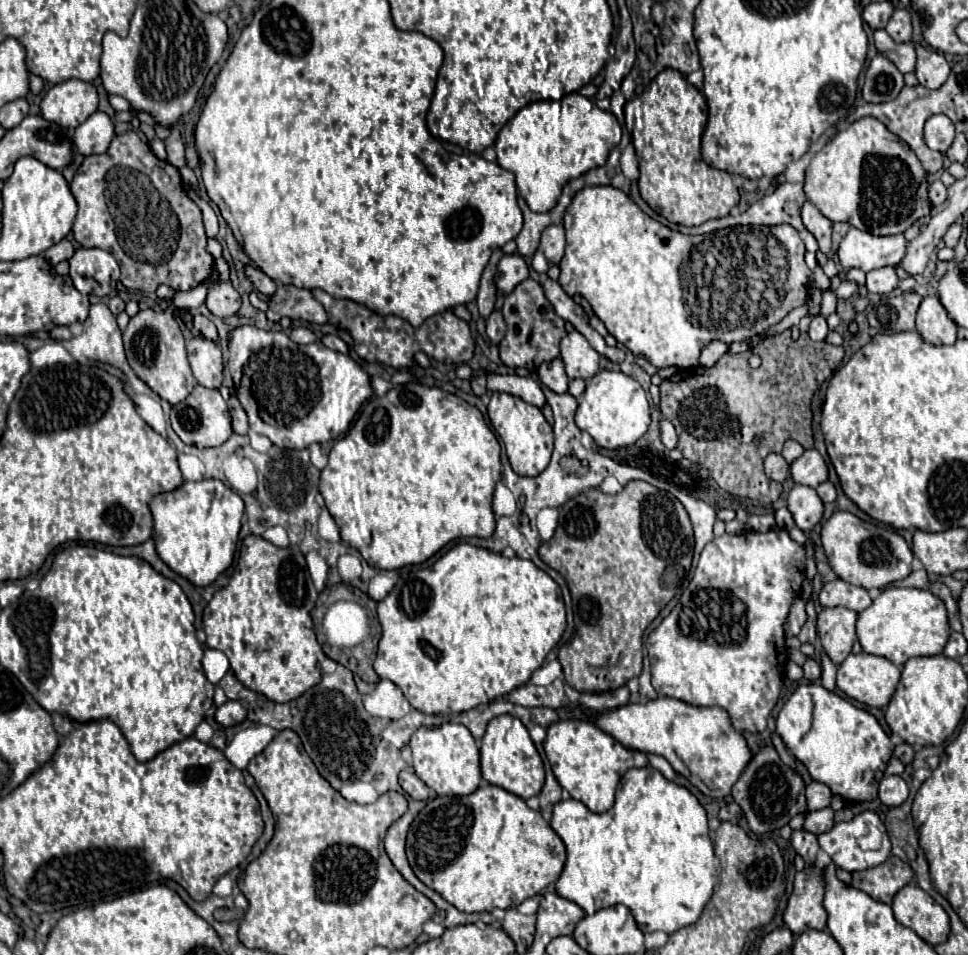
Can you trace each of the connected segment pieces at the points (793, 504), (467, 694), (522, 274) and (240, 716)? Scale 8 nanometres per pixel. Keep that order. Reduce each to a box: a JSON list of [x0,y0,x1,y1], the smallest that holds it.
[[787,484,823,530],[373,544,565,714],[495,254,529,294],[215,700,247,728]]

